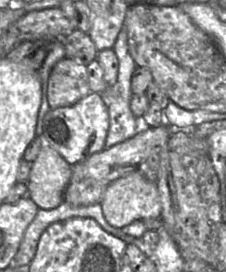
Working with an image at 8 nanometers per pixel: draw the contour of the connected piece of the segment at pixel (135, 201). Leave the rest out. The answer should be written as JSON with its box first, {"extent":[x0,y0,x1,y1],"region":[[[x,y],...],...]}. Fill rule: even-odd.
{"extent":[101,169,162,229],"region":[[[135,169],[107,186],[101,208],[107,223],[118,229],[136,220],[160,219],[162,205],[157,183],[147,180]]]}

